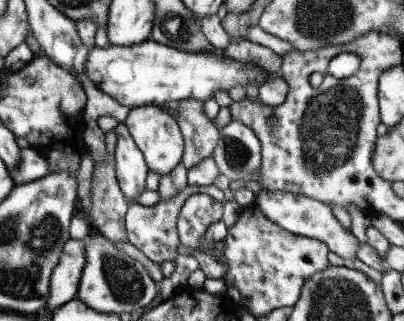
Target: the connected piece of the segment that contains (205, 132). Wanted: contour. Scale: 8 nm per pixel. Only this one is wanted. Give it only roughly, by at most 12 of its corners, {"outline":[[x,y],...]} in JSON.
{"outline":[[202,102],[171,103],[183,137],[181,164],[211,157],[219,130]]}

